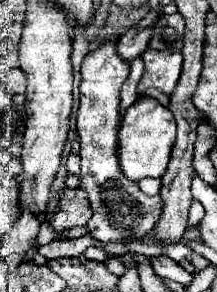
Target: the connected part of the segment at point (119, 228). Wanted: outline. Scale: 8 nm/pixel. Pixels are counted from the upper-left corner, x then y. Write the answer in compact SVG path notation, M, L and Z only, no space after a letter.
M116 37L108 39L104 47L86 55L80 67L80 107L76 115L76 131L82 145L80 189L88 193L92 207L92 217L86 223L88 233L94 235L100 243L132 243L142 241L142 237L154 229L162 211L162 199L158 195L148 197L140 193L138 183L126 179L118 167L116 141L120 127L120 87L126 81L130 67L116 55L114 43Z

